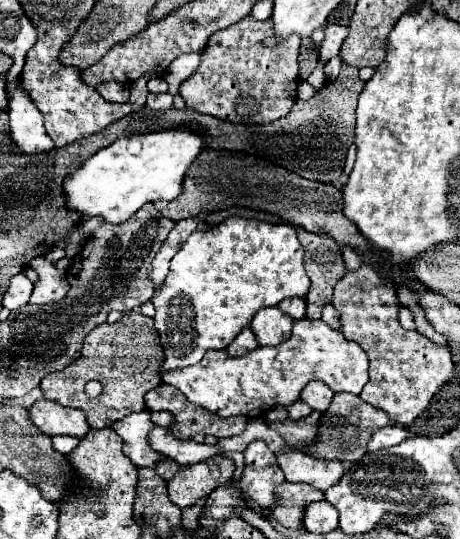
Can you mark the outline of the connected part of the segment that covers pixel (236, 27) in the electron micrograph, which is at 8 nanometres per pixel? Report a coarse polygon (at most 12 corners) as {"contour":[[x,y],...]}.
{"contour":[[250,16],[210,36],[186,106],[234,124],[290,112],[300,38]]}

